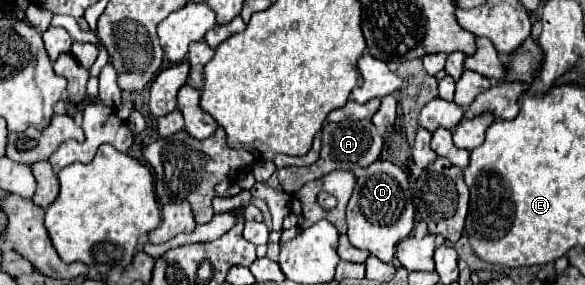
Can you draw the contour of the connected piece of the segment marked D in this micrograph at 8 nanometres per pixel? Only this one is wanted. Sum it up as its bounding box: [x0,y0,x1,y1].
[347,160,415,262]

